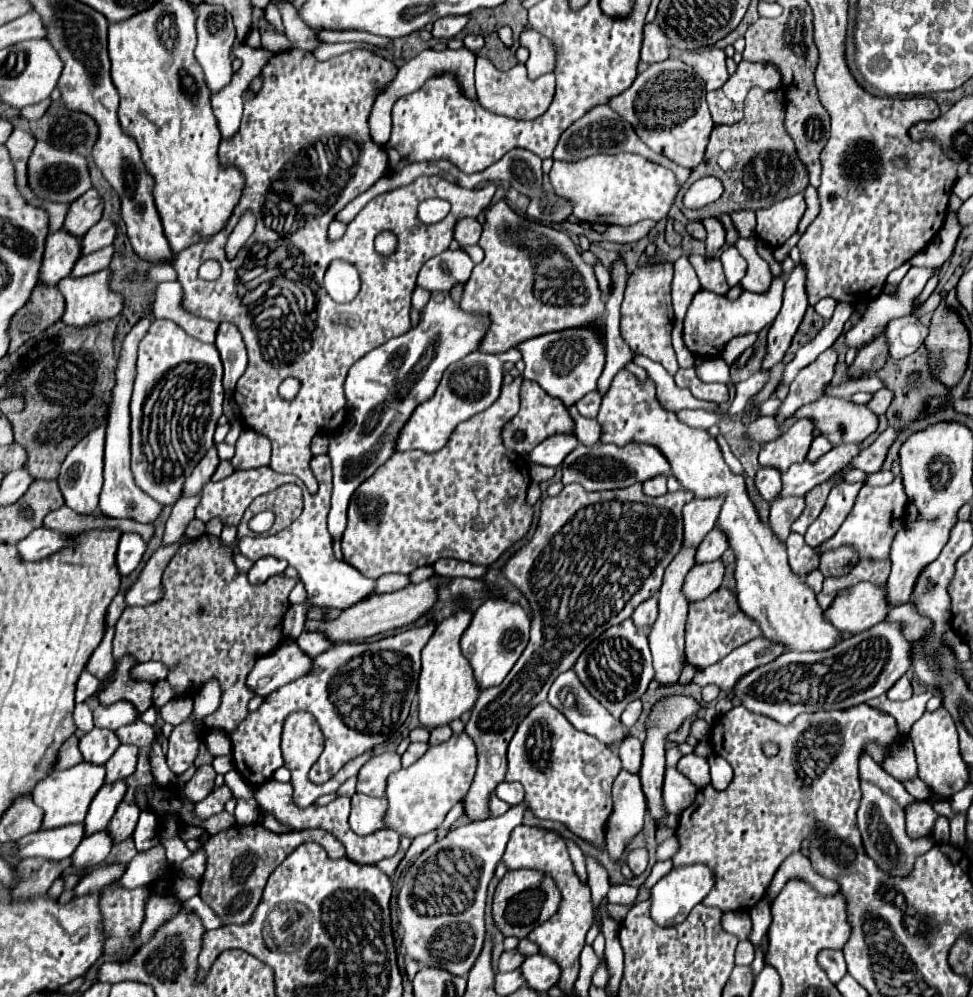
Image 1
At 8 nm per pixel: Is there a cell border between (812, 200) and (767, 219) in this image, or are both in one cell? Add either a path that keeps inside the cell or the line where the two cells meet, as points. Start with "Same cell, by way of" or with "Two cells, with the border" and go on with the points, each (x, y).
Two cells, with the border (797, 230), (798, 224), (807, 208), (803, 193)

